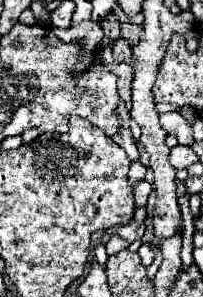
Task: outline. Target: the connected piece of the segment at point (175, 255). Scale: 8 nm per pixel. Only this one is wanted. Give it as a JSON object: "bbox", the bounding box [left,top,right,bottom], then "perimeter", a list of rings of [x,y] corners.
{"bbox":[160,228,182,270],"perimeter":[[[182,228],[176,236],[172,238],[166,238],[160,242],[160,246],[164,246],[162,254],[164,254],[164,260],[162,260],[162,266],[160,270],[180,270],[182,268],[182,260],[180,260],[180,248],[182,248]]]}

